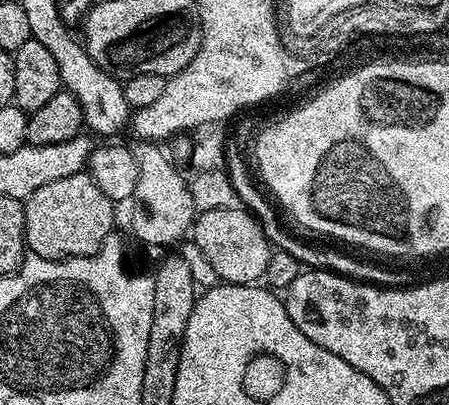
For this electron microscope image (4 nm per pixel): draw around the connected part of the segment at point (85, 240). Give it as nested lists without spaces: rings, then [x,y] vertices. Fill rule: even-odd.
[[[87,172],[62,176],[62,180],[50,180],[50,184],[42,184],[38,192],[23,199],[23,203],[27,249],[55,262],[97,254],[100,245],[108,239],[115,227],[112,225],[116,222],[117,207]]]

